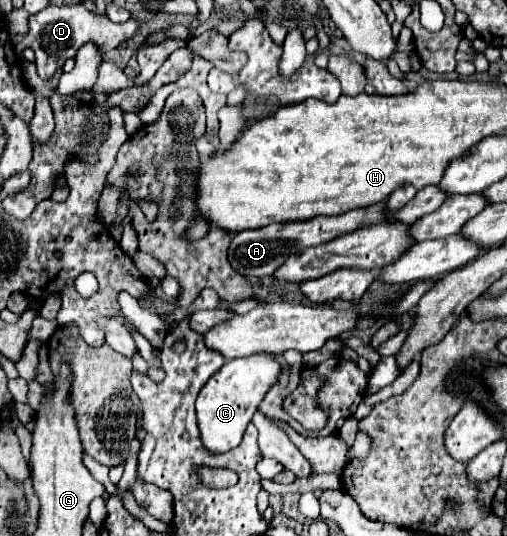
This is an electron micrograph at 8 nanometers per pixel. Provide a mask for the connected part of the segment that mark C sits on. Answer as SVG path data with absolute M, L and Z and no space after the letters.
M257 354L249 358L229 360L219 372L207 380L197 396L197 426L201 442L209 454L223 454L239 446L247 424L257 412L265 392L279 376L279 362L271 354Z

